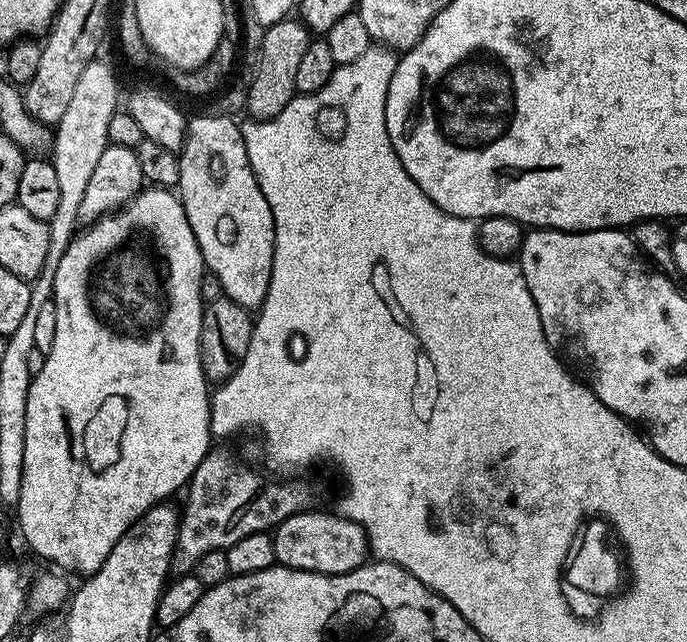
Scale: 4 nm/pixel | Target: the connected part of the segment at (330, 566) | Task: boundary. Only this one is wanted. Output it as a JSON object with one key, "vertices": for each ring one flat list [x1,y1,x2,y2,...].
{"vertices":[[336,510,312,511,296,512,290,518,283,520,281,524,276,525,271,533,276,564,279,567,333,576,346,574,350,570,358,570,369,563,368,539,362,526,358,526,358,522,340,515]]}

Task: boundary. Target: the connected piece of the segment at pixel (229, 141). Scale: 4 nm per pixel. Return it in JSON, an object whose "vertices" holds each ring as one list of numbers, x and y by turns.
{"vertices":[[213,115,196,116,193,120,191,117,187,121,186,139,178,153,180,158,178,195,186,210,190,230,194,230,194,238,198,238,198,250,204,259,205,269,217,276,223,295,238,302,238,306,259,310,264,304,272,277,276,241,274,214,270,210,270,202,266,202,266,194,262,194,258,186,258,178,254,178,252,168,248,165,246,142,240,133,240,124,232,121,231,115]]}

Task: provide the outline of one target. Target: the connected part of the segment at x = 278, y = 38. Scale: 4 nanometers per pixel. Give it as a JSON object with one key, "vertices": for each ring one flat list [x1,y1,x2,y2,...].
{"vertices":[[285,18,265,27,261,58,248,92,246,112,251,119,269,120,282,114,282,110,286,110,288,103,298,95,294,77,298,75,298,65,306,55,309,39,309,30,299,18]]}

